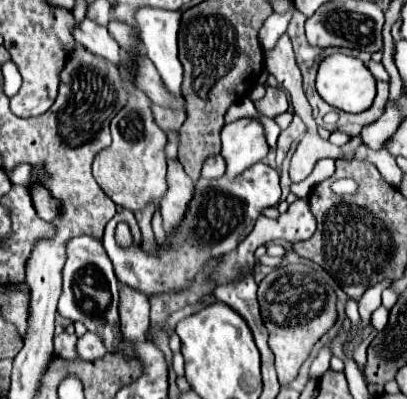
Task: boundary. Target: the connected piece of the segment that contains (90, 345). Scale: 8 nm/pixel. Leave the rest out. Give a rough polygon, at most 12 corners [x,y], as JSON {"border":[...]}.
{"border":[[95,333],[77,339],[77,355],[85,361],[101,359],[107,349]]}

